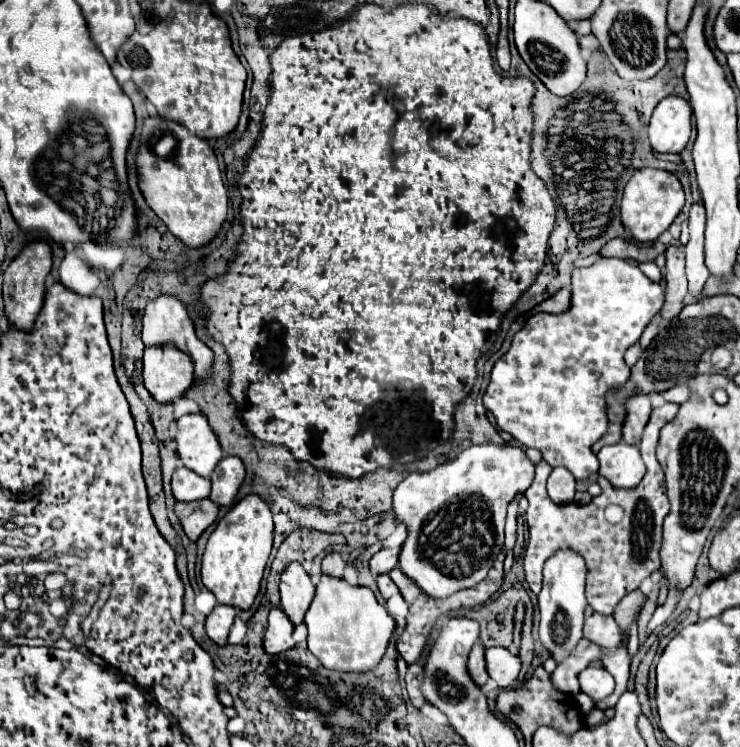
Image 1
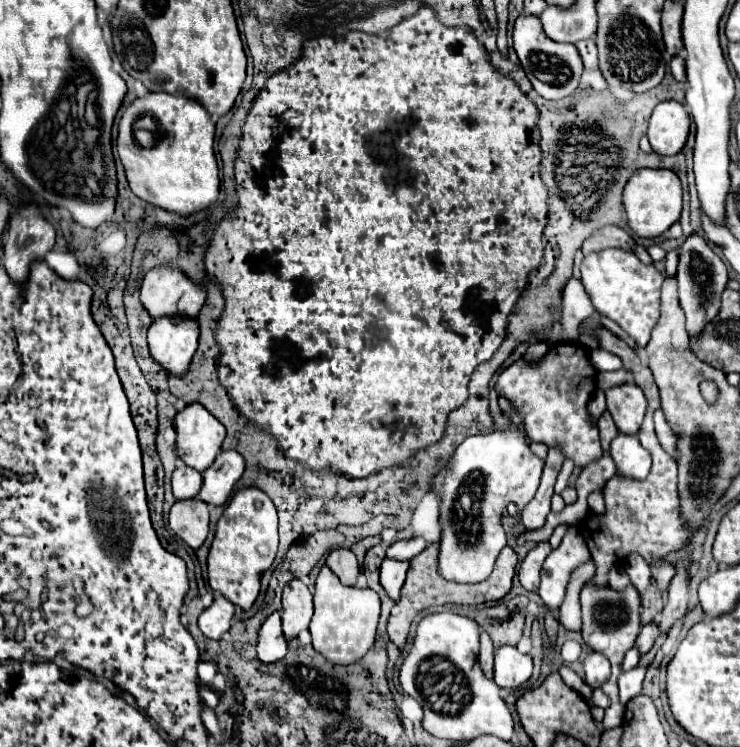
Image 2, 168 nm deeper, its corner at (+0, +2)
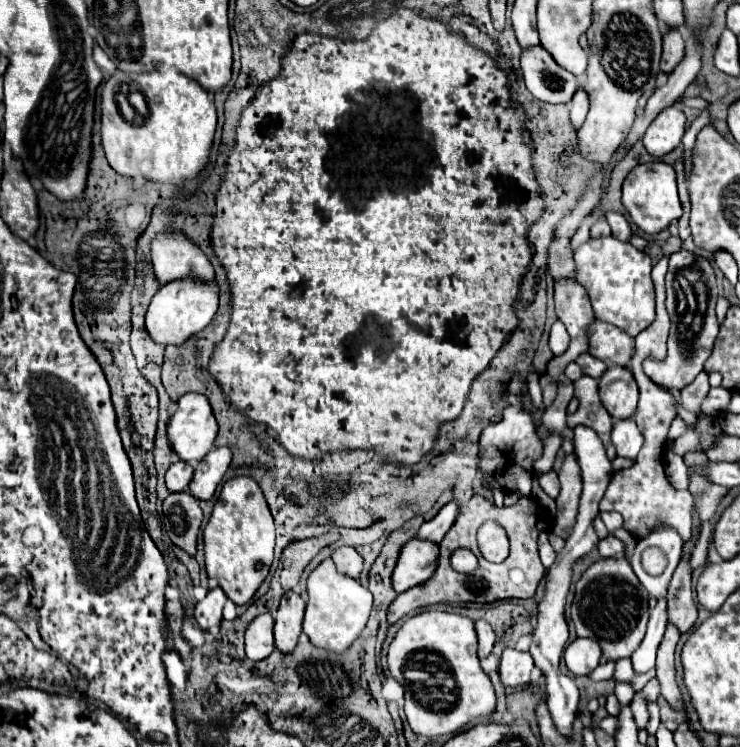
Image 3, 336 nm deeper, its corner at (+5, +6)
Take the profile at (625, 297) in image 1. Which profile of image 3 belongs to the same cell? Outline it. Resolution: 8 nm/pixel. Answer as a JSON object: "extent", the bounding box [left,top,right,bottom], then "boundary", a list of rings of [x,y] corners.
{"extent":[574,237,654,337],"boundary":[[[616,237],[588,239],[574,253],[578,265],[578,283],[588,291],[594,315],[600,321],[612,323],[630,337],[642,333],[654,321],[654,285],[650,279],[652,261],[646,251],[638,251],[630,243]]]}

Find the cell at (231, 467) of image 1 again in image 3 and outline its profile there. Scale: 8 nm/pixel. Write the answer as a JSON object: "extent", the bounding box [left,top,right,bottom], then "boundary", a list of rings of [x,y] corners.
{"extent":[188,447,232,501],"boundary":[[[212,447],[208,455],[194,469],[194,477],[188,485],[190,493],[196,499],[204,499],[204,501],[212,499],[230,461],[232,461],[232,453],[228,447]]]}

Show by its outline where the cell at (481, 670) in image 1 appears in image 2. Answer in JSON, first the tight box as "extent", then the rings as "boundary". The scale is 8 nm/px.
{"extent":[479,631,493,673],"boundary":[[[481,631],[481,649],[479,649],[479,665],[487,673],[493,669],[493,643],[485,631]]]}

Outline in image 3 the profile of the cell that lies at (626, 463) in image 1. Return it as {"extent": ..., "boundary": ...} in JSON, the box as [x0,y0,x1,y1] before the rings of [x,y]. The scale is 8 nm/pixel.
{"extent":[612,419,644,459],"boundary":[[[634,419],[616,421],[614,429],[612,429],[612,443],[614,443],[616,451],[618,451],[618,457],[636,459],[636,455],[642,449],[644,437],[642,437],[638,425],[634,423]]]}

